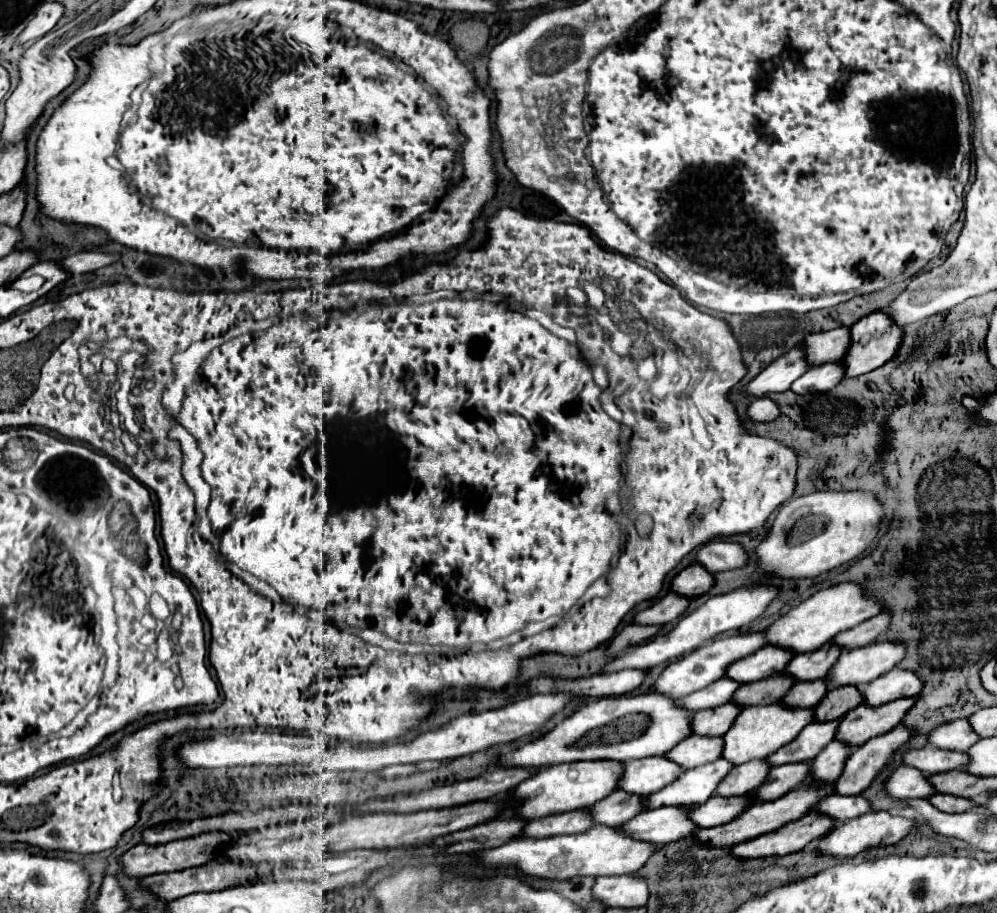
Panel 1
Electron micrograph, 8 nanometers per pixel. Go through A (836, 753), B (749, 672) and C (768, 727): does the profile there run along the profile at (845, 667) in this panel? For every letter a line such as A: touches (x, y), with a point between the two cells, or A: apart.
A: apart
B: apart
C: apart

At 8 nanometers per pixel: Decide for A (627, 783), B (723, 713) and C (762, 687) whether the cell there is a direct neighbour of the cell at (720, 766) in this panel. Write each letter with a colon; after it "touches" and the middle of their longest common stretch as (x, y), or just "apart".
A: touches (667, 784)
B: apart
C: apart

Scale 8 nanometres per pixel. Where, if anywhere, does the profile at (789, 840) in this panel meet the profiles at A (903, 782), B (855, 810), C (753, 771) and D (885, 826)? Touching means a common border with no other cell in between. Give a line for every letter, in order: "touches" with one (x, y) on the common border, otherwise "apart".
A: apart
B: touches (827, 815)
C: apart
D: touches (826, 834)

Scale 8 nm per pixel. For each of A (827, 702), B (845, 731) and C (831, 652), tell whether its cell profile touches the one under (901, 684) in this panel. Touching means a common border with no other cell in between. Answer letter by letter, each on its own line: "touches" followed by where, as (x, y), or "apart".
A: touches (862, 694)
B: touches (889, 701)
C: apart

